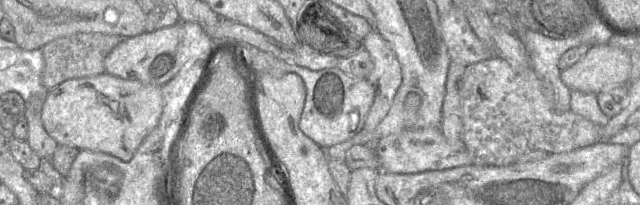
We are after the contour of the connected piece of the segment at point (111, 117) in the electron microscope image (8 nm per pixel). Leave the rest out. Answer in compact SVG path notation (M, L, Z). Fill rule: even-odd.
M104 72L70 79L49 90L41 119L46 132L59 146L103 152L128 162L145 137L157 126L162 111L161 87Z

